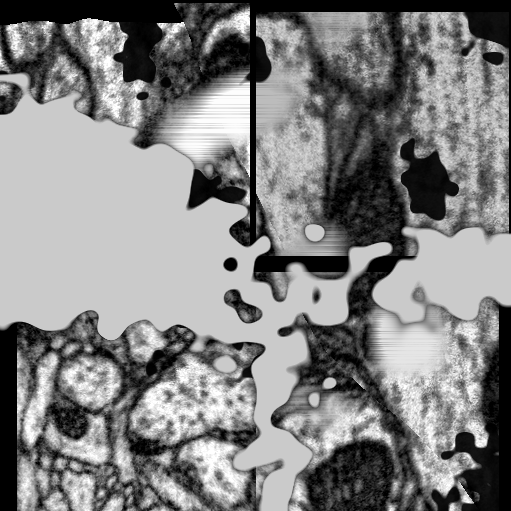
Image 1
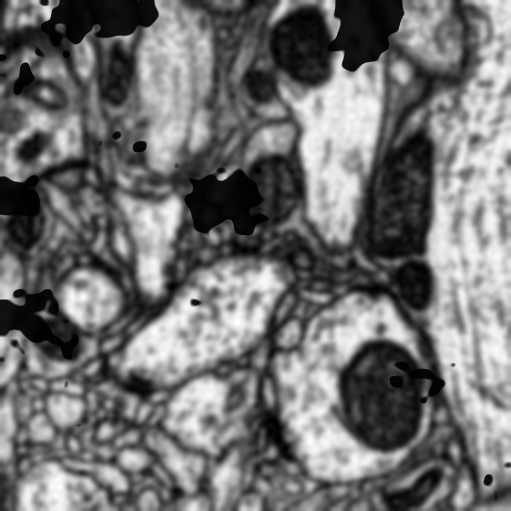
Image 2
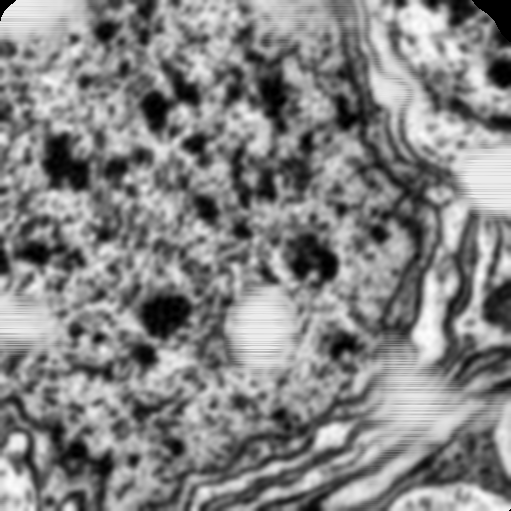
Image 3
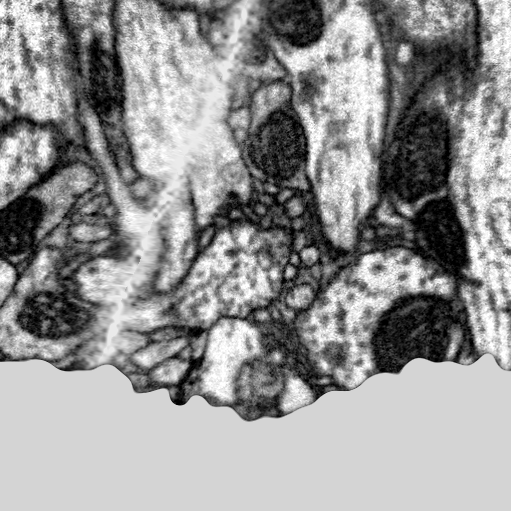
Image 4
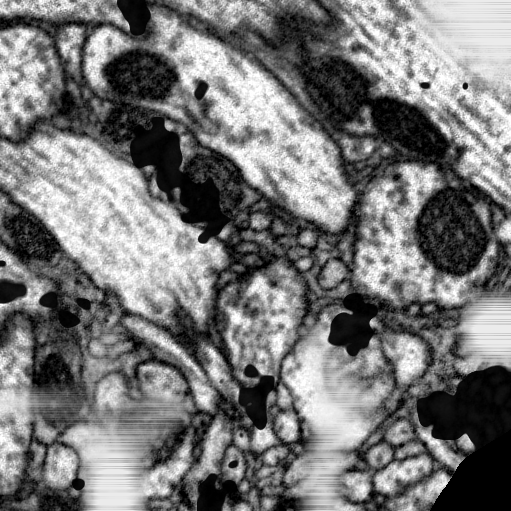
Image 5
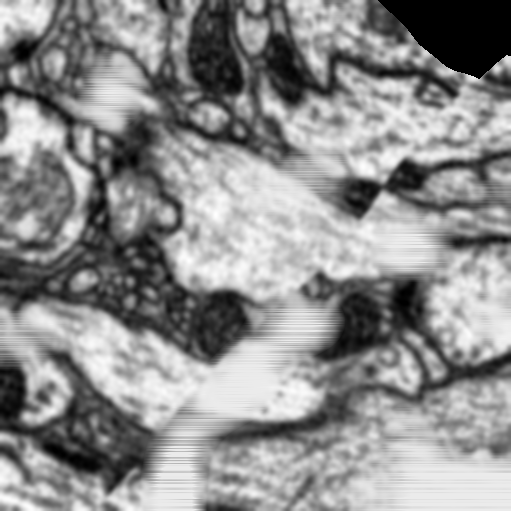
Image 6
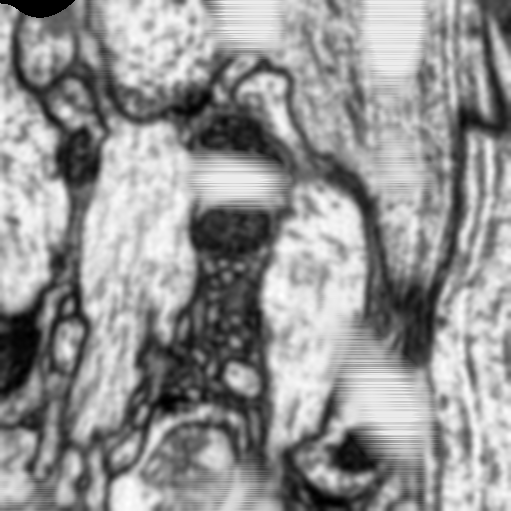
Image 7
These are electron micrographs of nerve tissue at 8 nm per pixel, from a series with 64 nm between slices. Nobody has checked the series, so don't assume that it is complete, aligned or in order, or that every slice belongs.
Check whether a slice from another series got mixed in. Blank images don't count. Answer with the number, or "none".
3

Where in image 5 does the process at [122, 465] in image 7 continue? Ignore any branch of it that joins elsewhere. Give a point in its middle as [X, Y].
[288, 425]

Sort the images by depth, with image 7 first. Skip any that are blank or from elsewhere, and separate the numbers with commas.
7, 6, 5, 4, 2, 1

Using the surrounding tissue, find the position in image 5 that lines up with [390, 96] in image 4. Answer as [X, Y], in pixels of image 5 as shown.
[266, 68]

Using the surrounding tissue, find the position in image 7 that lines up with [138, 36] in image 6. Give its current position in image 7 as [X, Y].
[11, 461]

